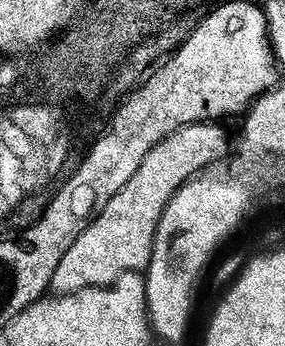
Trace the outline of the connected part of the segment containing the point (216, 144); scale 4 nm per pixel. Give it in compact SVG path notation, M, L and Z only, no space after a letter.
M216 120L194 122L192 125L174 130L164 140L155 144L145 154L144 160L141 161L128 183L124 184L116 196L110 198L103 210L99 211L93 221L82 230L81 236L69 246L68 252L64 254L53 272L53 278L50 281L51 291L59 295L70 294L72 291L82 290L84 287L109 286L120 275L143 271L150 263L151 246L154 243L159 218L175 192L188 179L219 163L216 161L227 152L228 134L221 126L222 124Z

